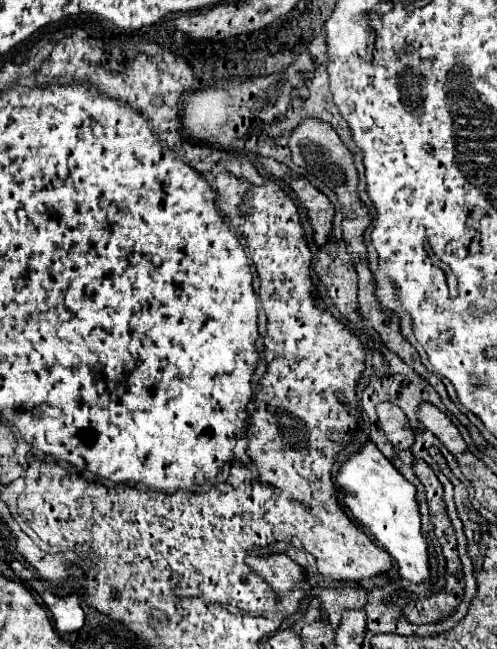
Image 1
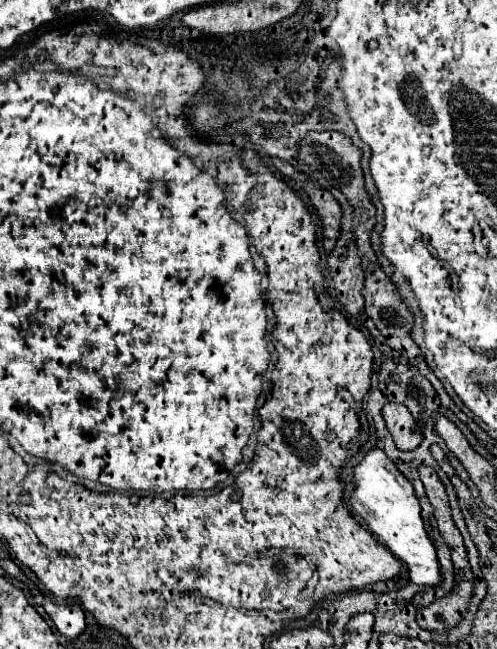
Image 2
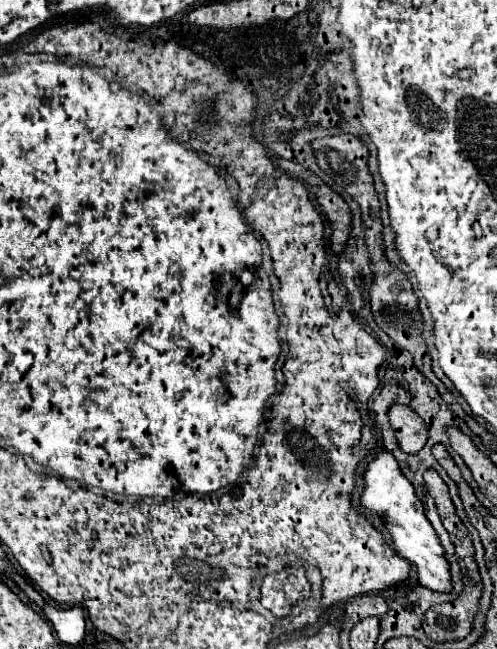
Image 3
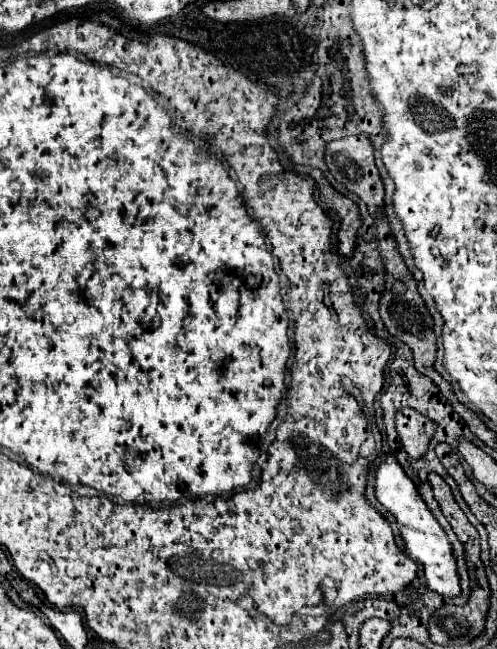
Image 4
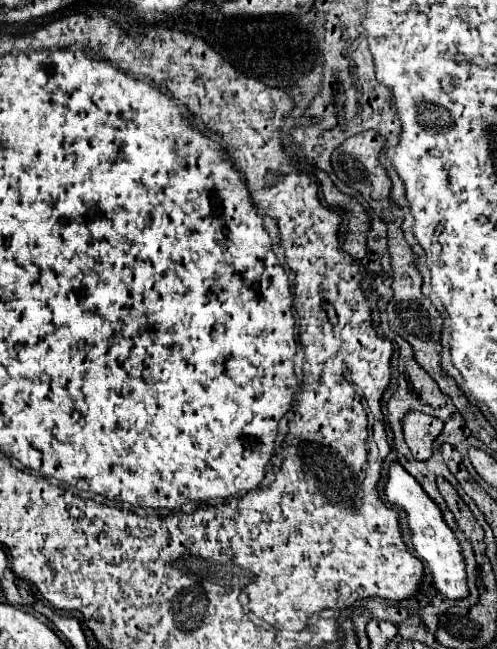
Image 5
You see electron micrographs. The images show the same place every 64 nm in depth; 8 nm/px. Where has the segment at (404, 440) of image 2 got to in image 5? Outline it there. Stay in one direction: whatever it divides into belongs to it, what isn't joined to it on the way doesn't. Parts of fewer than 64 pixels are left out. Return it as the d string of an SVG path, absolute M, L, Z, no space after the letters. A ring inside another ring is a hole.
M406 412L402 420L404 440L416 460L428 460L432 456L432 442L442 430L442 420L422 412Z

